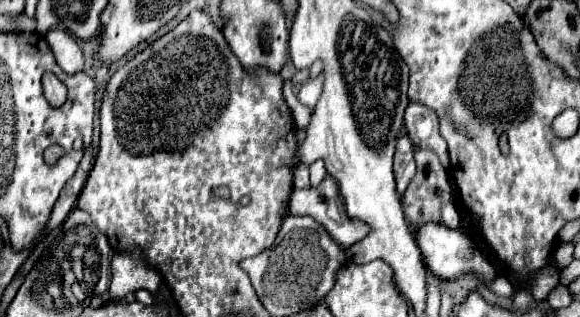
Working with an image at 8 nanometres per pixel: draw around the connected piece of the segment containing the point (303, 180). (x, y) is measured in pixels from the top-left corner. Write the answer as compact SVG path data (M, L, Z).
M299 163L299 165L295 167L295 173L293 173L293 175L295 175L295 177L293 177L293 187L295 187L295 189L309 187L309 167L307 167L307 165Z

